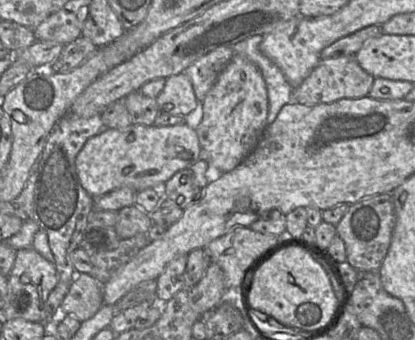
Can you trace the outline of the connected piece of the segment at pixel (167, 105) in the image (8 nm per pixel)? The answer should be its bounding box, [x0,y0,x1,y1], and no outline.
[156,72,198,116]

